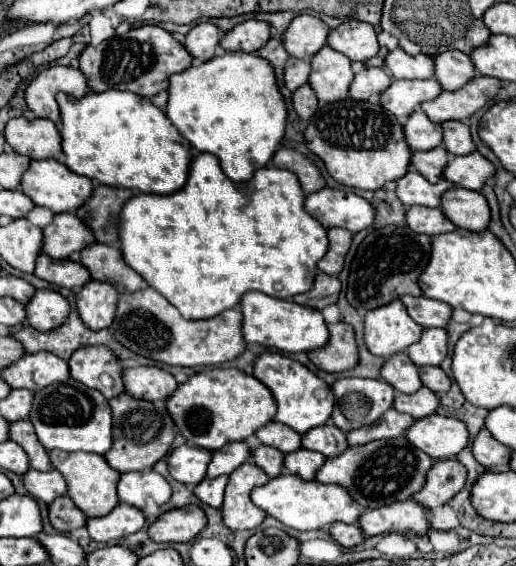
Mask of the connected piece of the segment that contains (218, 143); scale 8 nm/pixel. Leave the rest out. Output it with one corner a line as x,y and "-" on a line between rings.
236,51
236,53
226,53
222,57
212,57
210,61
198,67
190,67
184,73
172,75
168,87
166,117
196,151
216,155
224,175
230,181
242,183
248,181
256,169
268,165
268,161
272,159
272,153
276,151
276,147
284,137
288,111
276,87
272,65
258,55

